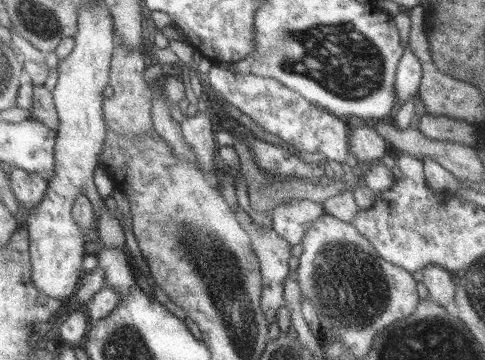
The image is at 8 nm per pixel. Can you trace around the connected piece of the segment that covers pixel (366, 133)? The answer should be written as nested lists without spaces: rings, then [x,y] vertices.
[[[353,126],[349,134],[349,152],[357,158],[359,166],[381,162],[385,156],[387,142],[373,132],[369,126]]]

